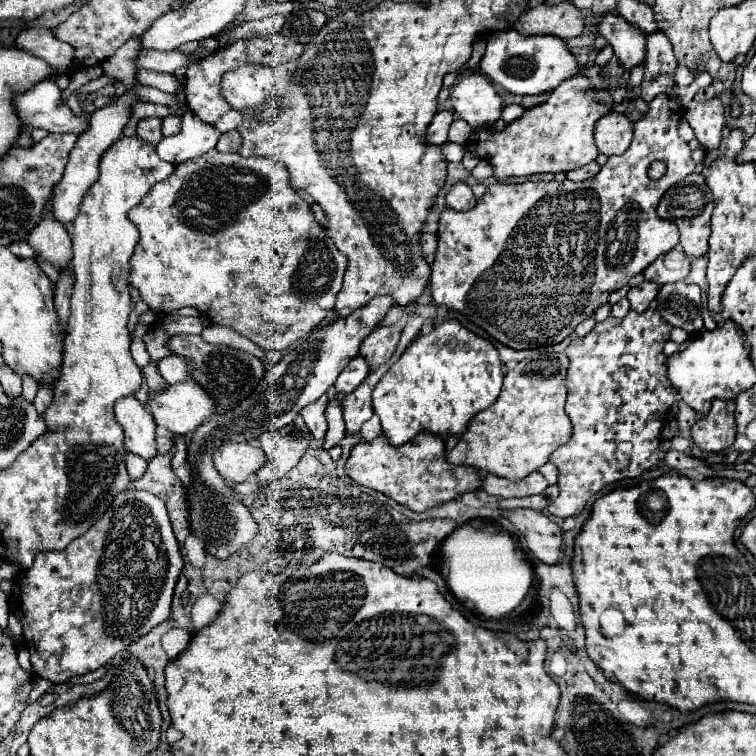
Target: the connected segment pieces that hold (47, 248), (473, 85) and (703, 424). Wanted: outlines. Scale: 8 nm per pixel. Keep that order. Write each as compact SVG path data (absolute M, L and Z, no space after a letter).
M46 205L46 209L44 209L44 217L42 217L40 225L36 225L30 231L28 243L30 243L30 247L34 249L34 253L38 257L42 257L44 261L52 263L56 269L70 267L72 241L70 241L70 235L66 231L66 227L60 225L52 217L50 205Z
M476 73L464 75L452 87L450 101L460 119L464 119L472 129L492 127L502 115L502 99L494 85Z
M714 399L712 411L698 419L692 427L692 441L708 453L728 449L736 439L736 421L732 409L722 399Z

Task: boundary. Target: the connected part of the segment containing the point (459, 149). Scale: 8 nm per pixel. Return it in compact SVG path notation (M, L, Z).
M446 143L446 145L442 145L442 151L444 151L444 157L446 157L448 163L452 163L452 161L462 161L462 155L464 155L464 147L462 147L462 145Z

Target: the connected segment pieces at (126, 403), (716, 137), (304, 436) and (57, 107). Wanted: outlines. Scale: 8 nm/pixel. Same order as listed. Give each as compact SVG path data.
M122 397L114 405L114 417L124 429L124 447L150 461L156 457L156 421L136 397Z
M718 97L704 103L690 101L682 117L694 129L696 139L704 151L716 149L720 145L720 137L726 127L726 117L724 117L724 105Z
M296 417L294 423L278 431L264 433L260 437L260 445L268 455L268 461L256 473L256 477L260 483L266 485L282 479L302 459L306 449L312 447L312 437L302 417Z
M44 79L30 91L16 95L14 105L24 127L40 127L48 133L76 133L88 129L88 113L74 113L62 99L54 79Z

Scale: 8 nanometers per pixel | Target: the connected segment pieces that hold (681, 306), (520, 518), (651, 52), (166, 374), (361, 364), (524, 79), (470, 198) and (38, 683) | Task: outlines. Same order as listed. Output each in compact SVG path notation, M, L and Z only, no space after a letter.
M678 281L660 287L656 297L658 313L674 327L696 335L704 329L702 323L702 291L694 283Z
M514 509L504 511L504 517L524 535L528 549L548 565L556 565L560 561L562 549L562 527L550 521L544 513L532 509Z
M662 31L652 33L646 37L646 65L644 65L644 79L656 79L658 75L674 75L678 63L672 51L672 45L664 37Z
M170 355L170 357L160 359L160 361L156 363L156 367L158 367L160 375L162 375L170 385L188 377L188 375L186 375L186 361L184 361L182 357L178 357L178 355Z
M356 357L356 359L352 359L352 361L344 367L344 371L338 375L338 379L336 379L336 383L334 383L334 389L336 389L338 393L342 393L342 395L348 395L348 393L352 393L352 391L366 379L368 373L370 373L370 369L368 369L364 357Z
M516 29L510 31L496 31L488 35L486 53L480 61L480 69L488 79L504 87L506 91L514 95L542 95L552 89L556 89L562 81L574 77L574 75L586 75L597 87L601 87L605 81L600 76L600 67L588 65L582 67L576 57L568 51L566 43L552 35L520 35Z
M456 183L448 195L446 195L446 203L448 207L452 209L458 209L458 211L468 211L476 205L476 197L472 195L472 189L466 185L466 183Z
M36 677L33 680L32 689L28 699L28 704L33 703L41 696L43 696L45 693L50 691L52 687L52 683L51 682L47 683L47 682L50 682L50 681L43 679L41 677Z

